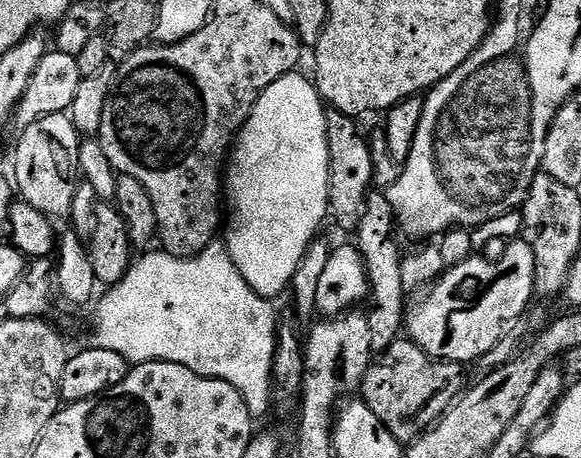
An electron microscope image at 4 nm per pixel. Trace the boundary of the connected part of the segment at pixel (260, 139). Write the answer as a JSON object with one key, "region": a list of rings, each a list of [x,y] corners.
{"region":[[[293,72],[274,80],[254,104],[246,124],[236,135],[226,159],[226,173],[222,178],[222,194],[226,199],[226,214],[232,217],[232,231],[226,237],[226,245],[238,272],[258,292],[258,296],[276,300],[280,293],[292,284],[302,256],[317,237],[320,225],[329,217],[328,173],[330,152],[327,140],[326,106],[319,90]]]}

